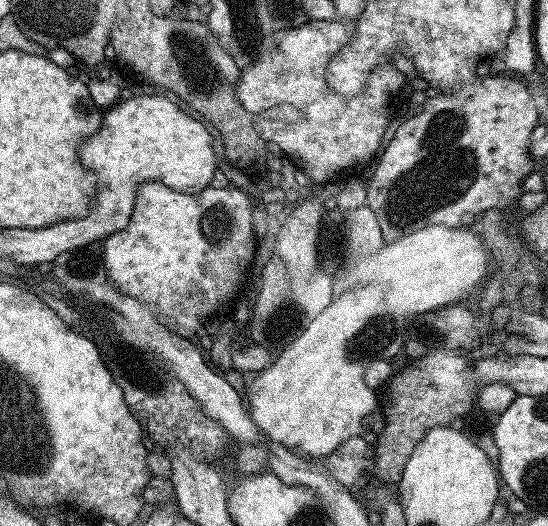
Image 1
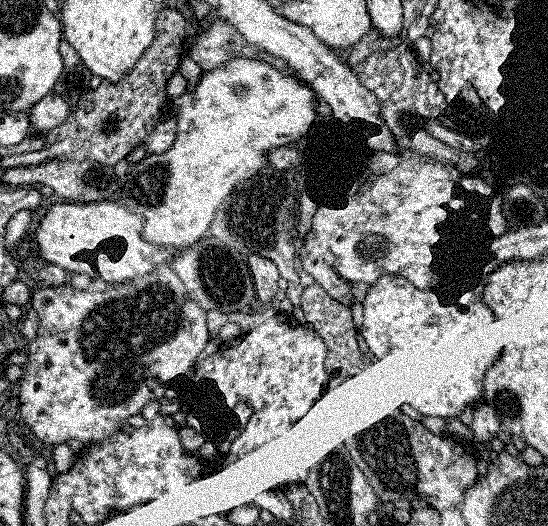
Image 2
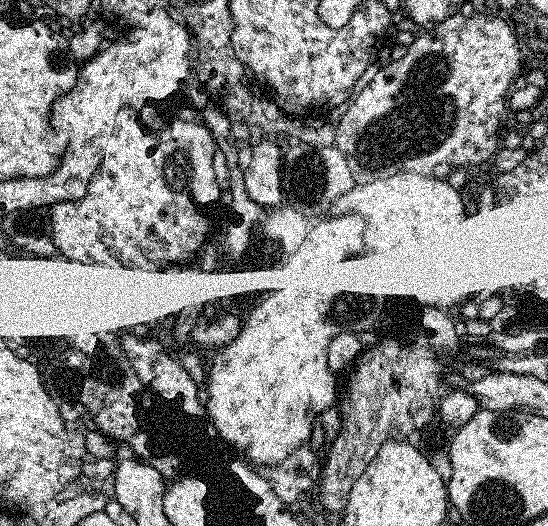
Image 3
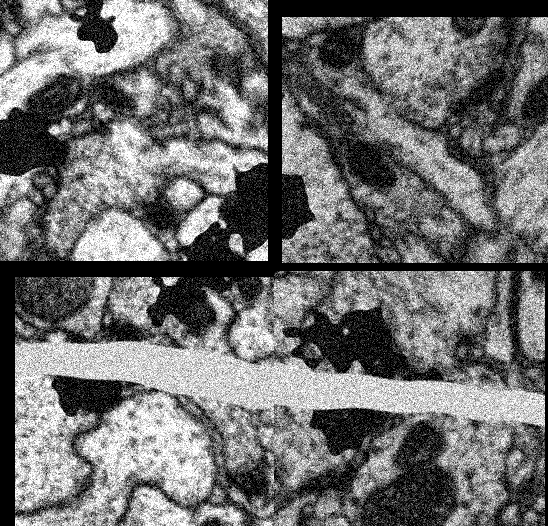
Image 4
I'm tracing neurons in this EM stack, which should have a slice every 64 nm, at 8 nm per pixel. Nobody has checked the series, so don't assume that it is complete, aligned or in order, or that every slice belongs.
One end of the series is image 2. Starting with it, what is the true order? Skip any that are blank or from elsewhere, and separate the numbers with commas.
2, 3, 1, 4

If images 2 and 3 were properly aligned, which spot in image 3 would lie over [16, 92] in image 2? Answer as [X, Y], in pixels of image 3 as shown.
[495, 426]

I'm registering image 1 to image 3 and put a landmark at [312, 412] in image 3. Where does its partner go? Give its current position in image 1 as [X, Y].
[356, 416]

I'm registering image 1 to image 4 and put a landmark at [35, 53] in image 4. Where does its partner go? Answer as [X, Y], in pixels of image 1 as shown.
[349, 293]

